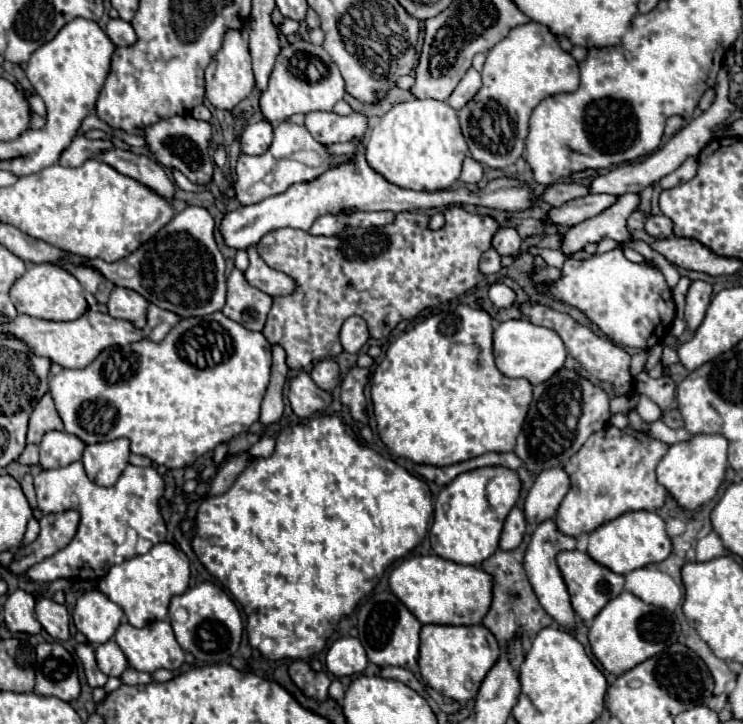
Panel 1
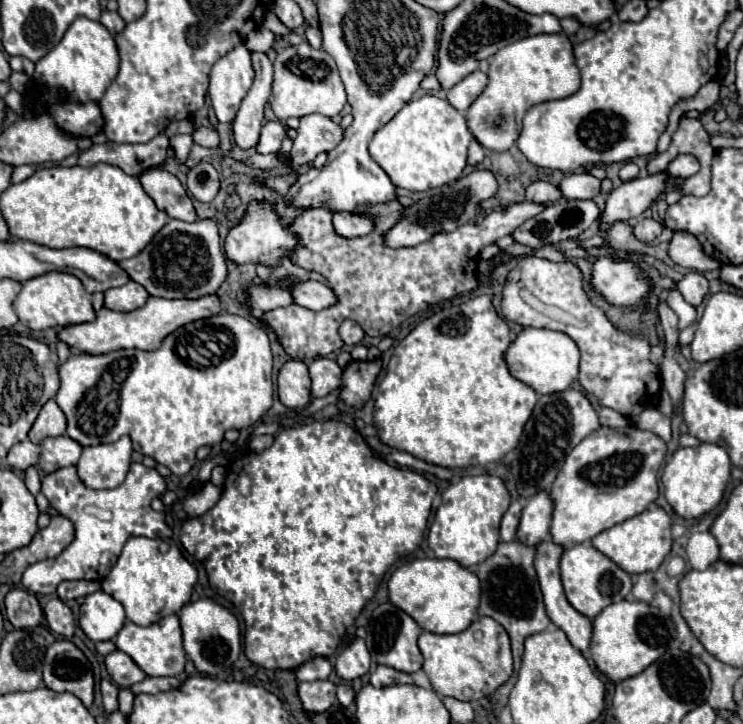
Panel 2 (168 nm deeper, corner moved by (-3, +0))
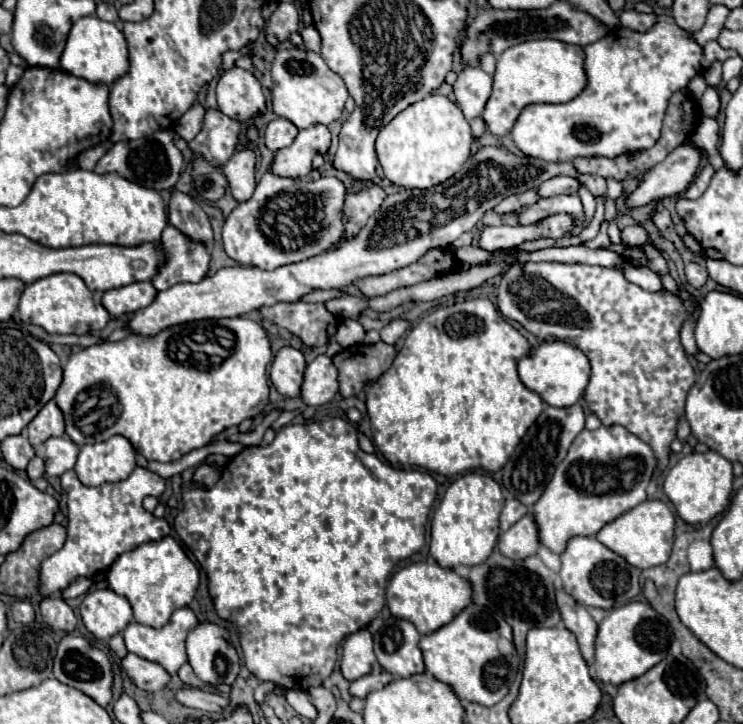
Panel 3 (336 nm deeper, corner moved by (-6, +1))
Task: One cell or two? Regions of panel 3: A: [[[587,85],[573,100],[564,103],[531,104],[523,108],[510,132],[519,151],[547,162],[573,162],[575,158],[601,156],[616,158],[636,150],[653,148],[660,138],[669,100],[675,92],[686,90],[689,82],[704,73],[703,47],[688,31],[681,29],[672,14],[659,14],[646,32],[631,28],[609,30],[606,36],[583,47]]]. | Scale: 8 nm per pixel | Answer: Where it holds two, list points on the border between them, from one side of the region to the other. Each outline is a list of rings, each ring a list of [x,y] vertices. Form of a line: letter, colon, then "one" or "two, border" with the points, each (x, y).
A: one

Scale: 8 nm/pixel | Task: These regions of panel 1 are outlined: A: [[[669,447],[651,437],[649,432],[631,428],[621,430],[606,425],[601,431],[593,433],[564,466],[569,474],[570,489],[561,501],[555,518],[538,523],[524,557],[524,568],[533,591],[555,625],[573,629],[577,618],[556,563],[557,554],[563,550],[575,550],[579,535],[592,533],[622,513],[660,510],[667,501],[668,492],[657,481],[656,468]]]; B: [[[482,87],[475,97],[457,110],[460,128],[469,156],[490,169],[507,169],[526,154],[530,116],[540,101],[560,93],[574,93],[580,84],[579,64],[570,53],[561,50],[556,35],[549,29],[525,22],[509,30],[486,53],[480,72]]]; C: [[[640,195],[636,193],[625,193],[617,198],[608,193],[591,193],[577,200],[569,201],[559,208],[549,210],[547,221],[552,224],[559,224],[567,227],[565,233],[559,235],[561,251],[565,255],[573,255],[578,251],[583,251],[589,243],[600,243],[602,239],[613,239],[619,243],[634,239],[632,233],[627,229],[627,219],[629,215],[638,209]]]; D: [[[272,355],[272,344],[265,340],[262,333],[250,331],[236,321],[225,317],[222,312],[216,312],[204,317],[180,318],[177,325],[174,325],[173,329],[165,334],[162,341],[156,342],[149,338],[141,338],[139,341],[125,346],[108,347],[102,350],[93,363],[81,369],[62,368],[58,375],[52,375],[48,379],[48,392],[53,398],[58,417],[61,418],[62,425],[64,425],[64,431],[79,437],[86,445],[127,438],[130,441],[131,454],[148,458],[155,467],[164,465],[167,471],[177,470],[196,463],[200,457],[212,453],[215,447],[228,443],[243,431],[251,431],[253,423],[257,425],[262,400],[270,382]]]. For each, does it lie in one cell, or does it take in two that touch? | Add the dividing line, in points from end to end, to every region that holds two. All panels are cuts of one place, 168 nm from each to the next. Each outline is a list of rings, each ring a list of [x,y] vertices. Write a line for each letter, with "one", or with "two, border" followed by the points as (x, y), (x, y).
A: two, border (554, 518), (556, 526), (562, 532), (577, 537)
B: one
C: two, border (617, 198), (601, 212), (567, 228)
D: one

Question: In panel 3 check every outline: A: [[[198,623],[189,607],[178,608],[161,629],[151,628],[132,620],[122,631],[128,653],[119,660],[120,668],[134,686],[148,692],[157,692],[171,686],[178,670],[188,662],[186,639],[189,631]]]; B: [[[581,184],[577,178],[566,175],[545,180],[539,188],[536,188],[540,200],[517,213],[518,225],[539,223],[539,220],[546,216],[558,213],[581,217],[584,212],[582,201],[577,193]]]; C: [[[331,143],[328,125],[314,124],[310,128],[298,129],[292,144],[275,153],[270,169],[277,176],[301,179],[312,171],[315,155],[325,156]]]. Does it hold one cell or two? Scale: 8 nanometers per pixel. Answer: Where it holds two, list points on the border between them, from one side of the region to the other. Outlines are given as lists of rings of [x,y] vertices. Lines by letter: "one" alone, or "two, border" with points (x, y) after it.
A: two, border (128, 653), (131, 652), (158, 663), (173, 679)
B: two, border (577, 194), (557, 194), (540, 198)
C: one

